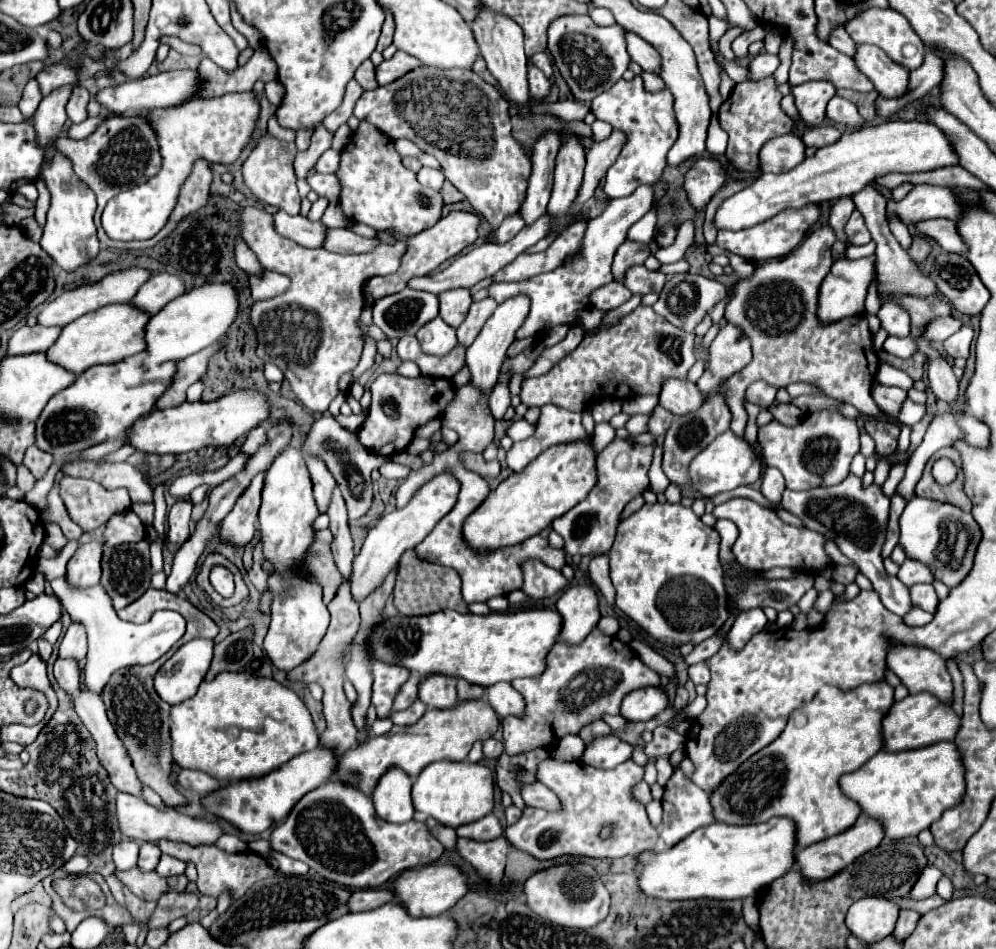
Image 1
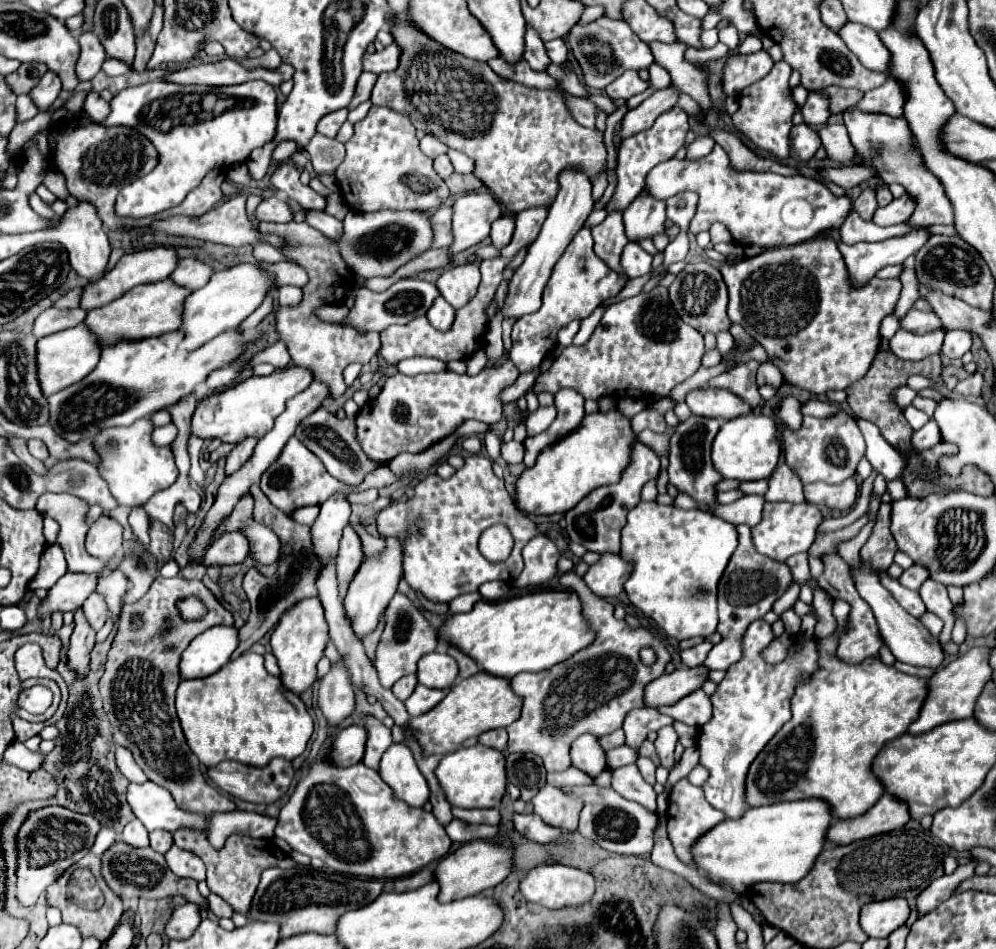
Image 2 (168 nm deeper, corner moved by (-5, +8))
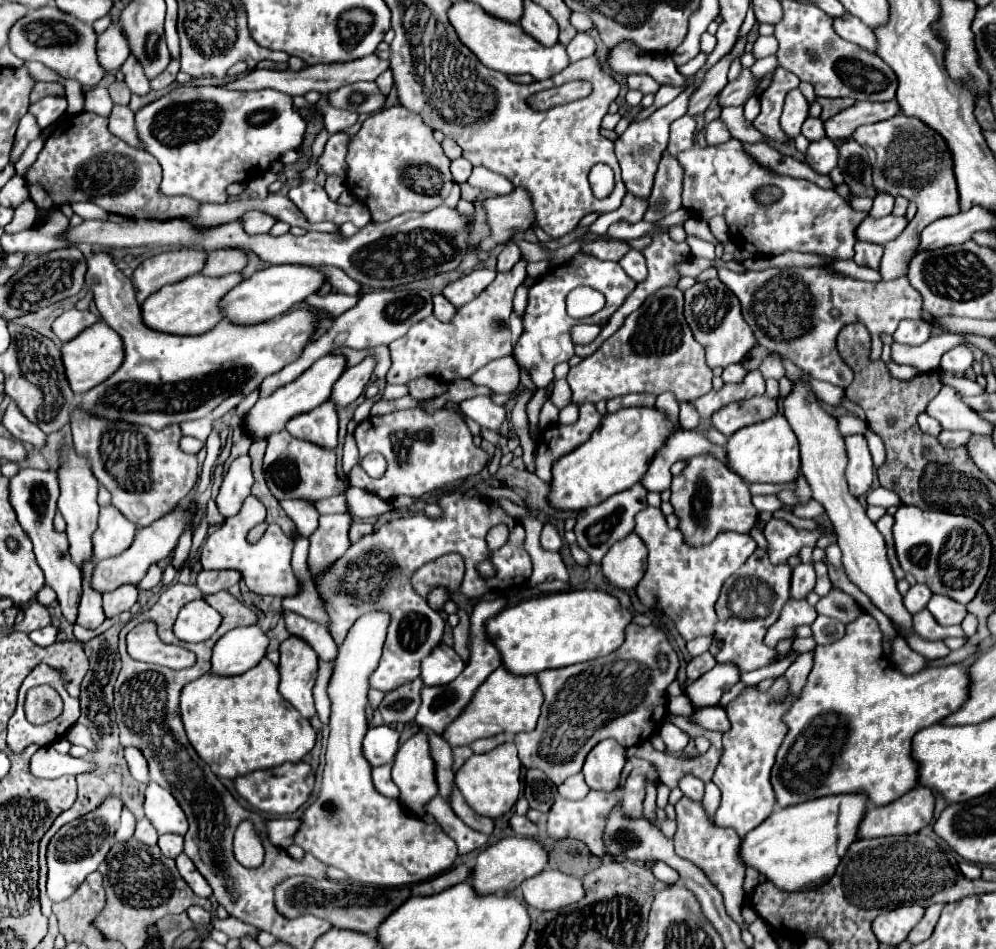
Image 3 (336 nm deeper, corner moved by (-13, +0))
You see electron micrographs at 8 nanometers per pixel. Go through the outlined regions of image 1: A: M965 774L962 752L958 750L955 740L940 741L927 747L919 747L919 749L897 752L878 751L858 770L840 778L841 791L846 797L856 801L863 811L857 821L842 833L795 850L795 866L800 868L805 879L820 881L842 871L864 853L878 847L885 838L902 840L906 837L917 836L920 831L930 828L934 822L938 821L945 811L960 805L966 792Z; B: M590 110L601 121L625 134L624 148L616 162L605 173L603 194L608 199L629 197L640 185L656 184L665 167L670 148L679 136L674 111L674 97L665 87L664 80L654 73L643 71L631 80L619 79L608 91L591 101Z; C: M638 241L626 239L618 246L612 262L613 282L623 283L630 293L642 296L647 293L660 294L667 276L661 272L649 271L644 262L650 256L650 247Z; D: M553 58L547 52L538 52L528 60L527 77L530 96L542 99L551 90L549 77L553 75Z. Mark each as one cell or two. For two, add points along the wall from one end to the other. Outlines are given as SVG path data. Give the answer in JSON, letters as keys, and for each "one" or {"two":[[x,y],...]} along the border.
{"A":{"two":[[862,812],[866,812],[880,822],[885,837]]},"B":{"two":[[641,76],[643,84],[648,90],[657,92],[667,88]]},"C":{"two":[[642,264],[633,264],[624,273],[623,282]]},"D":{"two":[[530,59],[538,68],[548,78]]}}

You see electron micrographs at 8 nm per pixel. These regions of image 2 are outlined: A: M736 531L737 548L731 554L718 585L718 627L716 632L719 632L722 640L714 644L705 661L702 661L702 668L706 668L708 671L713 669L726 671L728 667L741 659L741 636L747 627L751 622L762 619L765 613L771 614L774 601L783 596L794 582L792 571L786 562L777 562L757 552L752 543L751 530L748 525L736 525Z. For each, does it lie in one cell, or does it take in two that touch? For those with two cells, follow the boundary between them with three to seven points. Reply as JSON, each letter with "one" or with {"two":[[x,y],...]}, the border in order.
{"A":"one"}

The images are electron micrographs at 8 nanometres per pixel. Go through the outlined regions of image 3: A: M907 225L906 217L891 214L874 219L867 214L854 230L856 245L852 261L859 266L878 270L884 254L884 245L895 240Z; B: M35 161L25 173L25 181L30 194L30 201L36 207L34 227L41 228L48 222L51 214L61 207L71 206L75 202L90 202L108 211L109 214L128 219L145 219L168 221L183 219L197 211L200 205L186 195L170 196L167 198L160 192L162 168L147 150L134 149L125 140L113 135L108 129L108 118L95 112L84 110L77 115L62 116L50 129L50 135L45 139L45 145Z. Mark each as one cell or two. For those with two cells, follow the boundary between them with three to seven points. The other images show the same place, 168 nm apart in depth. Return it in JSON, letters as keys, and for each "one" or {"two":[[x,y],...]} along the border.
{"A":{"two":[[856,240],[863,240],[866,243],[876,243],[883,246]]},"B":"one"}

